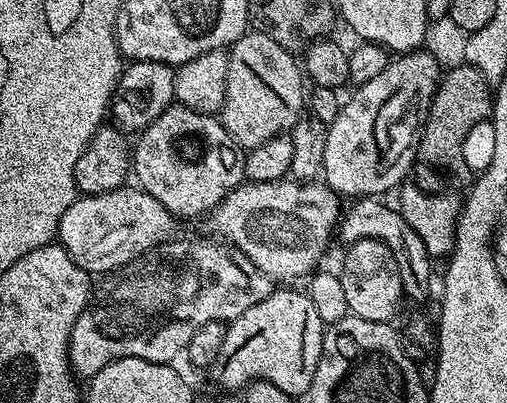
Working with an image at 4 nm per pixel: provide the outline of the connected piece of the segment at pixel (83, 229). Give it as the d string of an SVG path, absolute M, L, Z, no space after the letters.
M122 186L98 196L78 195L77 200L71 202L71 206L67 206L67 210L63 210L57 240L83 271L90 274L115 272L124 264L130 264L135 258L139 258L145 252L150 252L157 244L164 244L174 235L175 217L163 206L163 202L151 198L151 194L147 194L140 187L129 187Z

